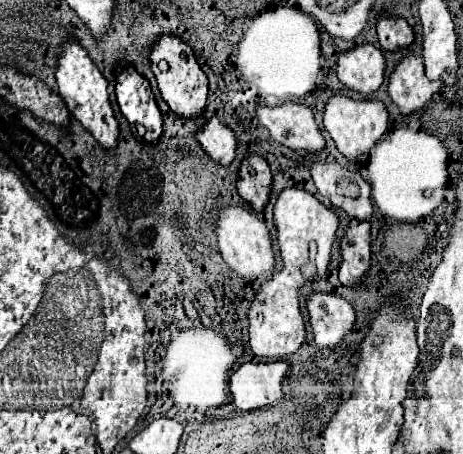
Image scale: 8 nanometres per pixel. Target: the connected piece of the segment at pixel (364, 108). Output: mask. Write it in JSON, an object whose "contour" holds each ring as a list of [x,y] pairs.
{"contour":[[[329,96],[325,102],[325,112],[323,112],[323,126],[333,138],[337,150],[347,158],[347,160],[357,160],[361,154],[369,152],[369,148],[383,136],[387,130],[389,114],[383,106],[383,102],[375,98],[365,98],[365,100],[353,100],[349,96]]]}

